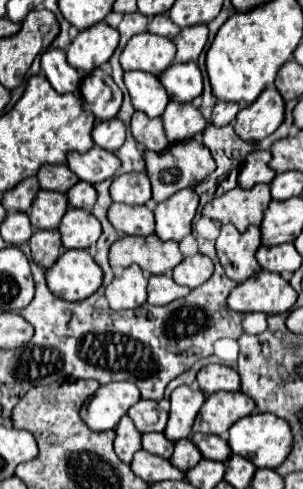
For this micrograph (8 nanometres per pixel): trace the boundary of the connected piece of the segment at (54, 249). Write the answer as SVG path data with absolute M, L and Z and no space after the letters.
M36 230L30 238L32 260L42 268L50 268L62 252L62 242L58 230Z

